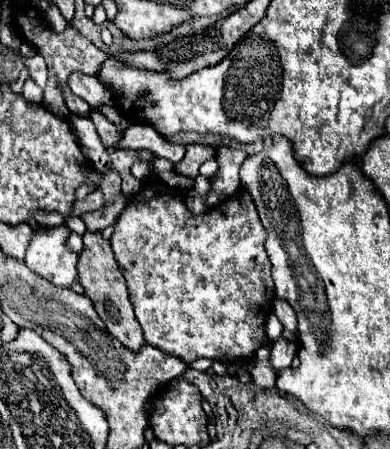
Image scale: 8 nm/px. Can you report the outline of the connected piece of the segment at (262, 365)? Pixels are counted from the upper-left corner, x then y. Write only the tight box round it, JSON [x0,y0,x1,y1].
[250,346,277,389]

